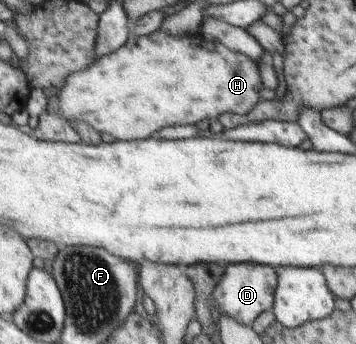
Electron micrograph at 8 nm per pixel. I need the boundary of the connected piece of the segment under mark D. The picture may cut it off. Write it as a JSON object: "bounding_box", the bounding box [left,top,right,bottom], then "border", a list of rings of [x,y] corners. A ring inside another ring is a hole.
{"bounding_box":[211,264,277,327],"border":[[[229,264],[225,266],[225,272],[211,294],[211,301],[217,306],[220,314],[231,316],[231,319],[237,320],[239,324],[250,327],[251,322],[261,312],[273,307],[277,282],[277,268],[261,266],[261,264]]]}

